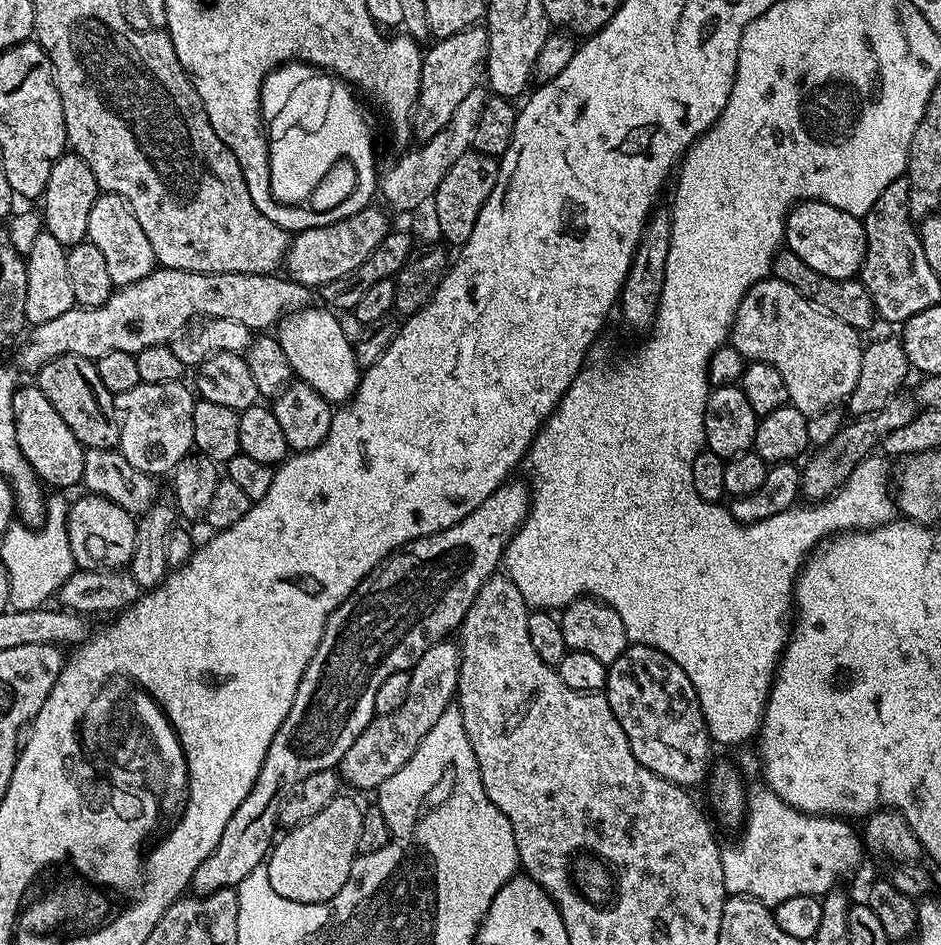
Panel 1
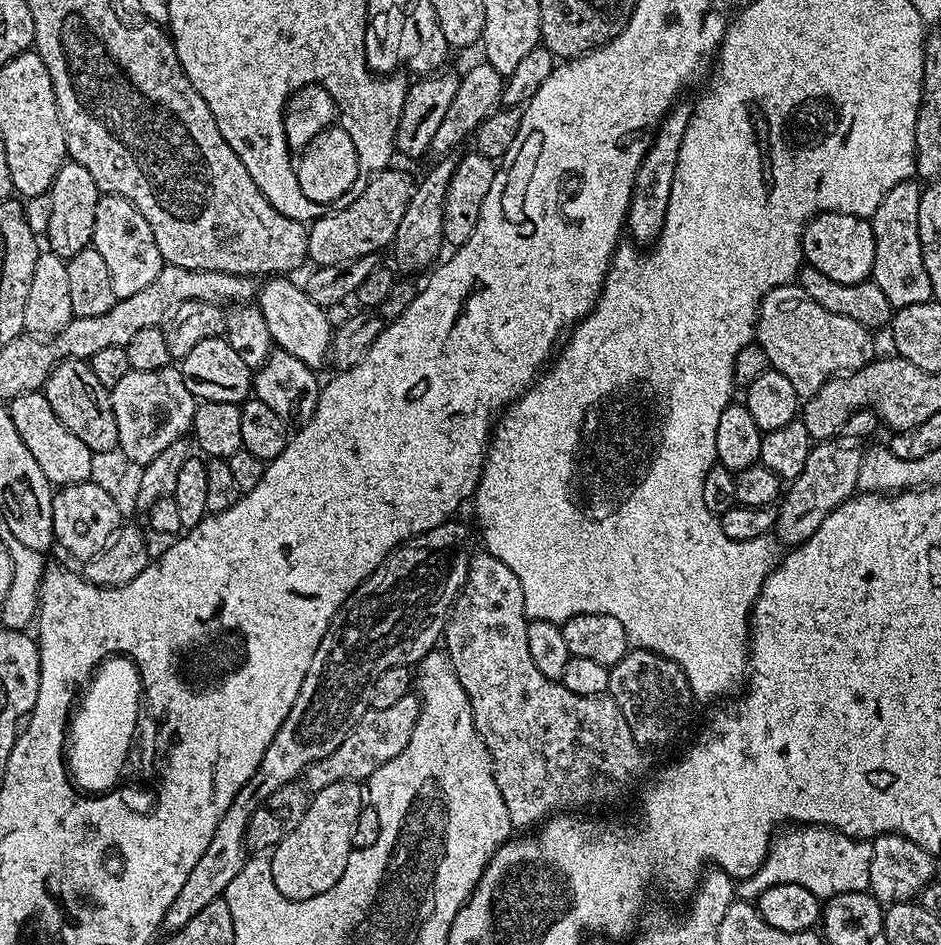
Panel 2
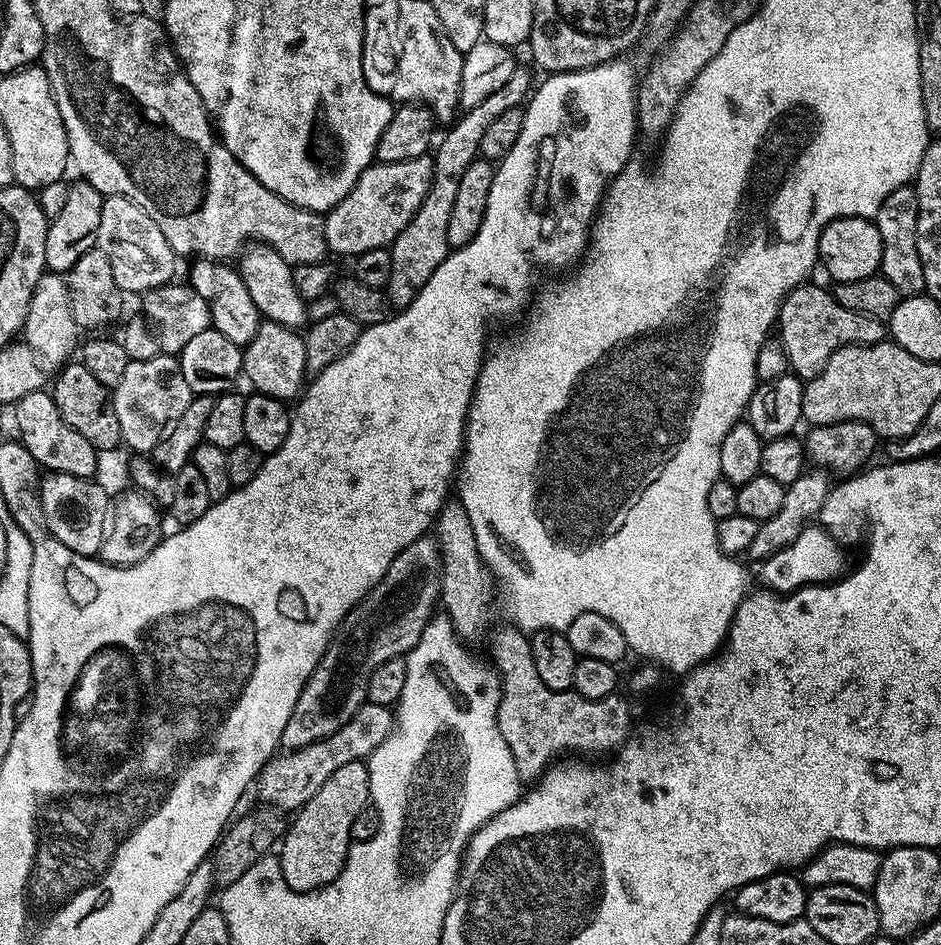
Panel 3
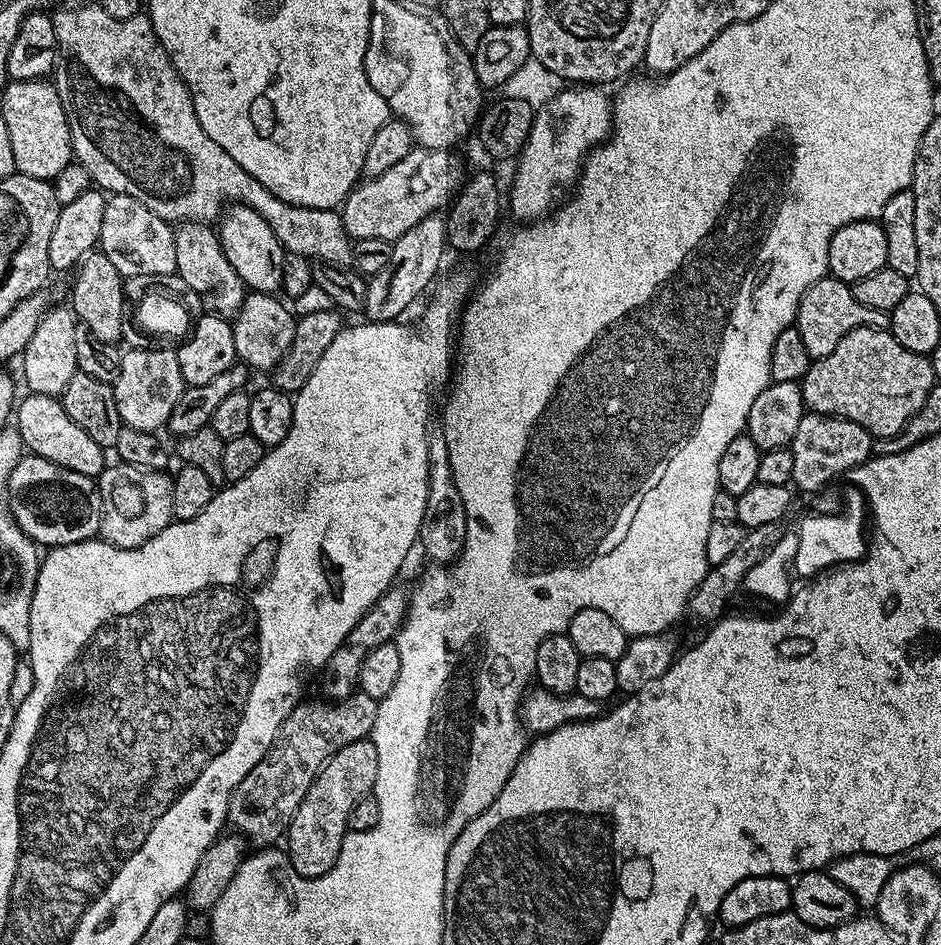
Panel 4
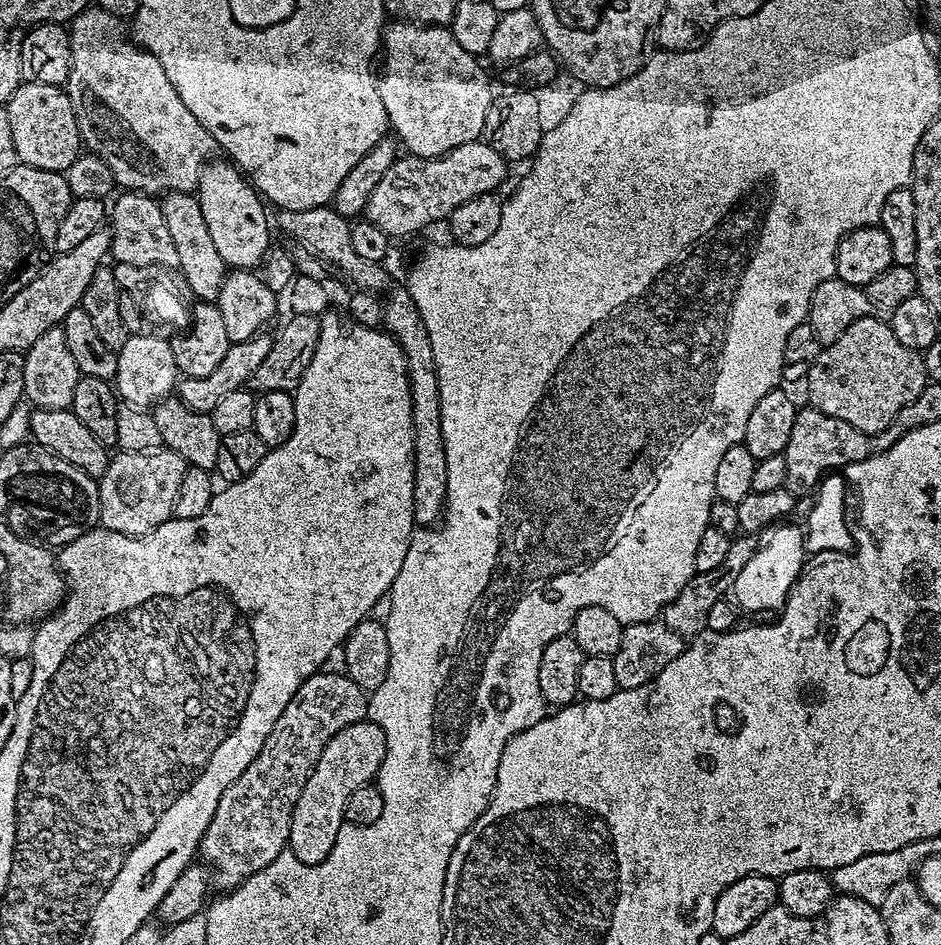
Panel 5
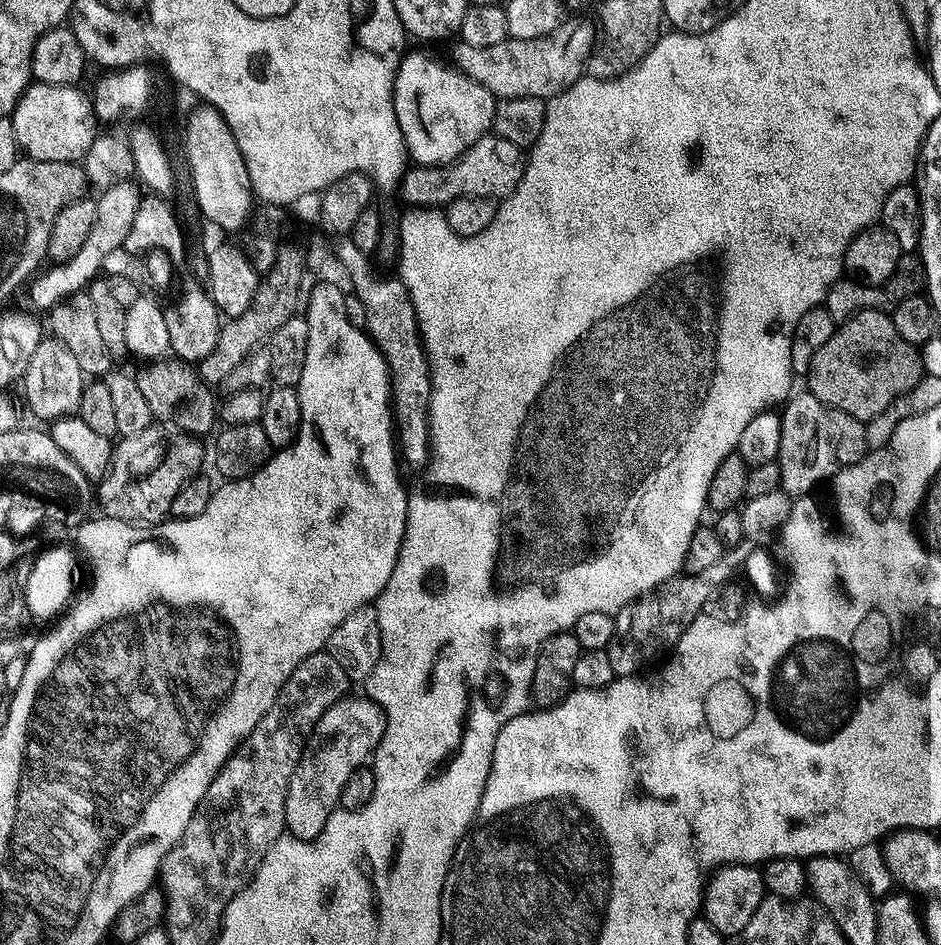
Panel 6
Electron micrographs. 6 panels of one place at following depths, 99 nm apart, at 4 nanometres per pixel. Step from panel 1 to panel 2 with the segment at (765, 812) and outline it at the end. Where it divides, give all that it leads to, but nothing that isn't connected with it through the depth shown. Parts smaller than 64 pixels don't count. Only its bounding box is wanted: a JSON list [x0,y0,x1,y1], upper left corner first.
[736,826,872,901]

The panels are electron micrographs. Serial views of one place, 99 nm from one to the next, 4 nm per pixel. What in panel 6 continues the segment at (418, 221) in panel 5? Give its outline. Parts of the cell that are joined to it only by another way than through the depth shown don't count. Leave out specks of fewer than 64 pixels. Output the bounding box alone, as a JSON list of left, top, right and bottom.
[400,134,525,210]

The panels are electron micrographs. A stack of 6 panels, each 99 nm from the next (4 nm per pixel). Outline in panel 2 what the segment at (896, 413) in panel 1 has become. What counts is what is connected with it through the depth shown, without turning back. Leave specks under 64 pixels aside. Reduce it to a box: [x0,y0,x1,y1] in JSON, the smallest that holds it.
[775,442,862,546]

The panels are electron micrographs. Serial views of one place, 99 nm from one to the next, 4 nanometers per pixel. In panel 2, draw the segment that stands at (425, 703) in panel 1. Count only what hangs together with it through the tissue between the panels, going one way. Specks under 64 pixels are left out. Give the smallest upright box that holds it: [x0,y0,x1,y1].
[302,695,420,793]

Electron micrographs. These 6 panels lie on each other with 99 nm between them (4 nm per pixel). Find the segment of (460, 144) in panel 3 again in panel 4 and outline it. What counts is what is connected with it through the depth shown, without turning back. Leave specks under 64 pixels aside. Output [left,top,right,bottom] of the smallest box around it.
[363,214,448,322]

